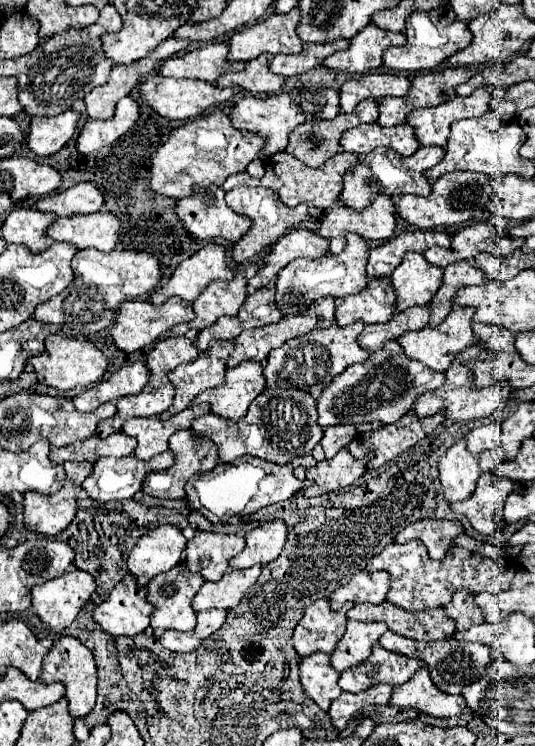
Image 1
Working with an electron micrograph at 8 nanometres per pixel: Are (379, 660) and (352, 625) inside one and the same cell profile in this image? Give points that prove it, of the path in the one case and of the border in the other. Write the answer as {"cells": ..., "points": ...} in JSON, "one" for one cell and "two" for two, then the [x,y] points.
{"cells":"two","points":[[340,673],[347,670],[347,668],[352,668],[357,664],[367,661],[372,654],[374,645],[378,643]]}

